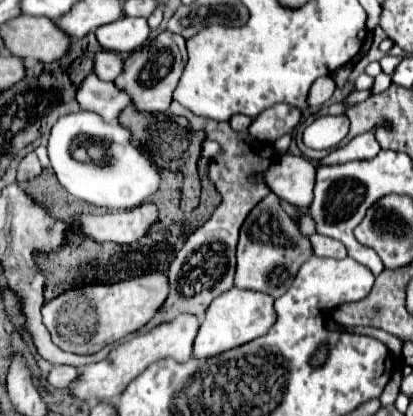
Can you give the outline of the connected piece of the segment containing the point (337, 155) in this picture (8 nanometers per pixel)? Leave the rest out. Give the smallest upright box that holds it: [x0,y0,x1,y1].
[323,133,381,165]

